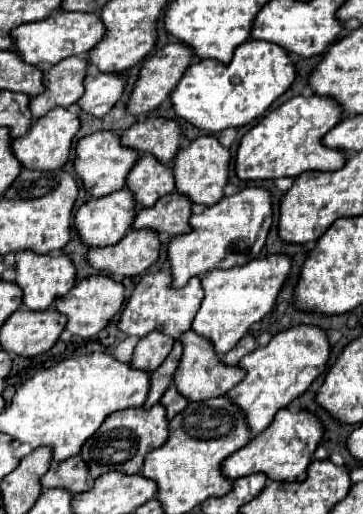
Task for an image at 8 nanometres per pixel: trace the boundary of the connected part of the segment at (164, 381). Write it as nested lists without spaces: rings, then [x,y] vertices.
[[[175,341],[173,349],[171,349],[171,353],[167,355],[167,359],[163,361],[163,365],[151,373],[151,389],[149,389],[149,397],[147,397],[147,401],[145,401],[145,409],[149,409],[151,405],[159,403],[163,391],[167,391],[167,387],[173,383],[175,367],[179,367],[181,355],[183,355],[183,343]]]

